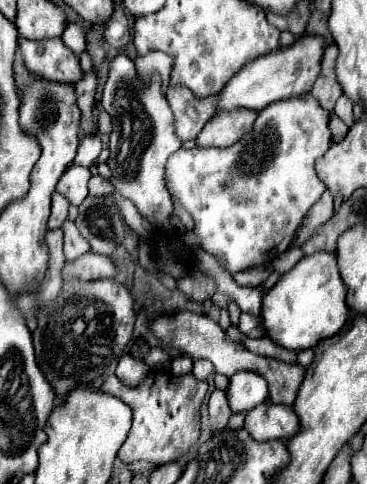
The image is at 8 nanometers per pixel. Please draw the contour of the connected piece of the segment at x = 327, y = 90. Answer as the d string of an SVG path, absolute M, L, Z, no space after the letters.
M334 66L332 68L324 68L324 80L314 84L312 88L312 96L320 102L320 106L324 110L332 110L336 98L342 94L342 86L336 80L336 72Z

